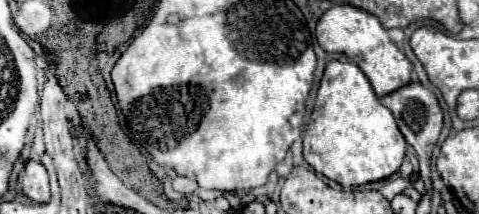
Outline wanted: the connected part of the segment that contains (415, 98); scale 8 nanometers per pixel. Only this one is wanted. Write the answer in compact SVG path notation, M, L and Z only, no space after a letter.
M412 81L408 85L384 95L380 99L380 103L392 111L392 115L394 115L394 119L398 123L398 129L402 131L404 139L416 149L420 167L428 167L432 149L434 149L434 145L438 141L438 135L442 131L442 109L438 105L436 95L428 87L424 87L420 81Z

